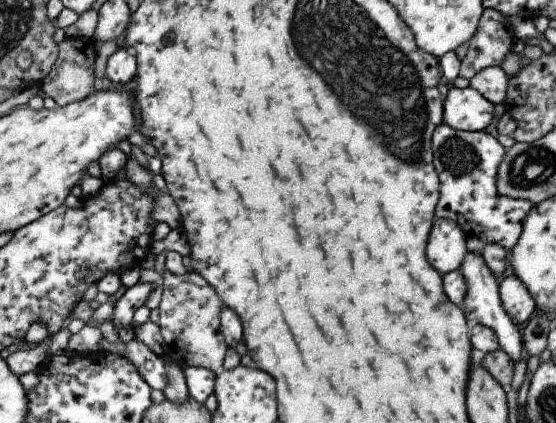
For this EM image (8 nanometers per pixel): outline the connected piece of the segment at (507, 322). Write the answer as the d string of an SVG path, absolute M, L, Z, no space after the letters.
M468 251L460 263L459 271L465 278L467 289L465 297L463 298L464 303L458 306L464 310L466 319L493 328L497 334L500 349L508 353L509 357L514 359L515 362L525 357L523 328L515 325L511 317L509 317L507 312L503 309L496 277L488 268L482 254Z

